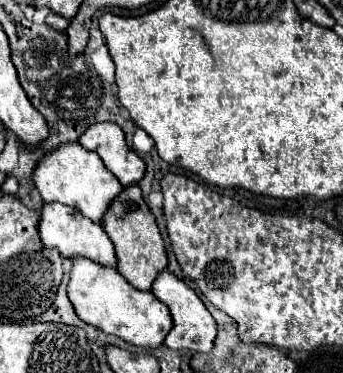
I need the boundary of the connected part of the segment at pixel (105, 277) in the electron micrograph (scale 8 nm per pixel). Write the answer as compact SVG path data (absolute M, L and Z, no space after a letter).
M85 256L71 258L71 280L67 292L79 320L135 346L159 348L165 340L165 332L173 326L169 308L165 308L153 292L133 288L115 268L103 266Z

